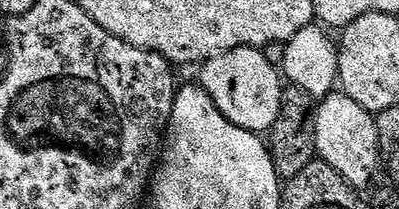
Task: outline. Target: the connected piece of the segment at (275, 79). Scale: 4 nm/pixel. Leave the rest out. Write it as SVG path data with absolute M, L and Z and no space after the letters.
M237 48L214 56L201 65L200 86L210 95L212 102L236 126L248 132L265 134L278 111L278 85L283 81L279 69L270 64L265 51L256 48Z

